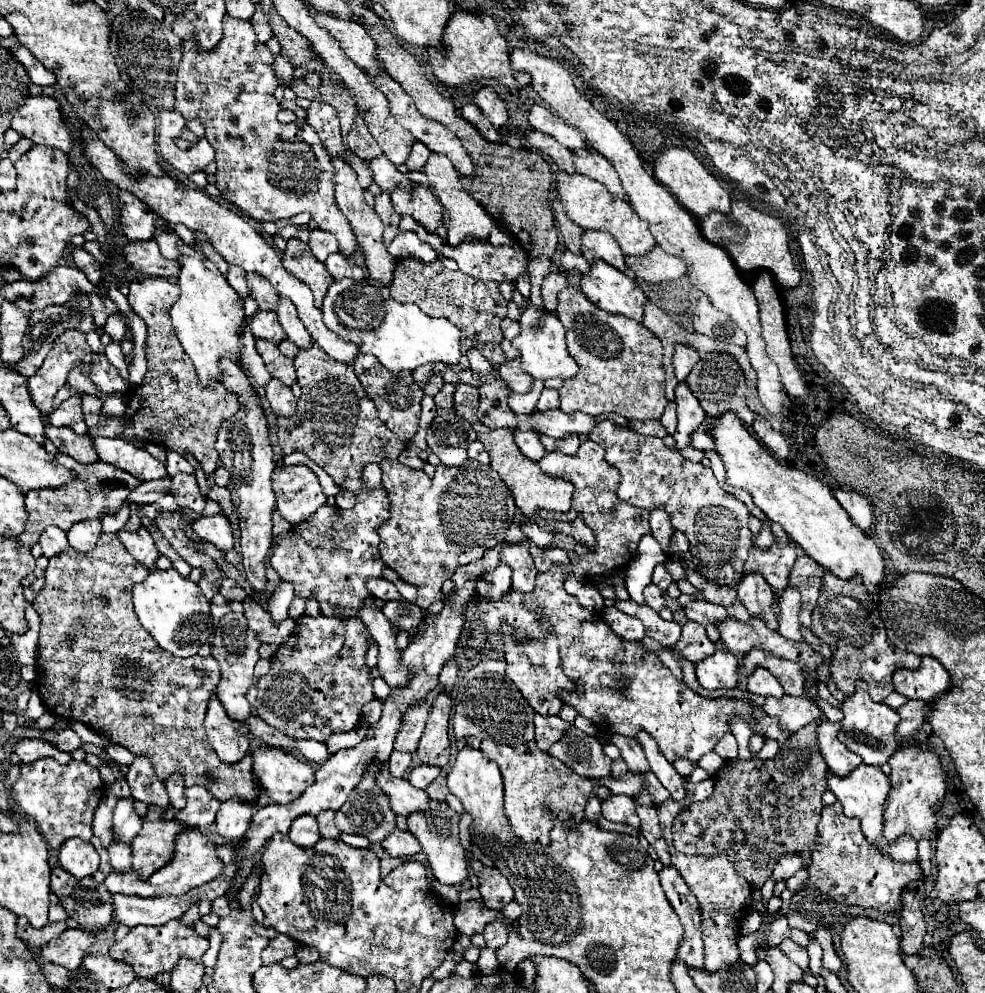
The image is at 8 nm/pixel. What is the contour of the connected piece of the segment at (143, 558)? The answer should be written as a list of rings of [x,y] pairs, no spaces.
[[[141,527],[137,533],[129,533],[129,531],[119,531],[117,533],[119,541],[125,545],[125,549],[147,569],[155,569],[155,561],[159,557],[159,551],[155,547],[153,537],[149,535],[149,531],[145,527]]]

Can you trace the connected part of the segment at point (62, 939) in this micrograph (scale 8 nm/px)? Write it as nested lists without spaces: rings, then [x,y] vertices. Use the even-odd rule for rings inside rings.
[[[75,927],[75,929],[67,929],[57,939],[53,939],[49,945],[45,945],[41,949],[41,955],[49,963],[57,963],[65,969],[77,969],[83,961],[83,955],[93,943],[95,943],[93,933],[87,933]]]

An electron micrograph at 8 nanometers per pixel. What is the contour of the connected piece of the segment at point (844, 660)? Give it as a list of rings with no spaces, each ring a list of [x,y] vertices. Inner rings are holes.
[[[833,573],[823,575],[823,585],[821,585],[821,595],[817,599],[817,605],[813,609],[813,623],[811,631],[815,637],[819,637],[823,643],[827,643],[833,651],[833,659],[829,665],[831,677],[835,679],[837,687],[845,695],[855,693],[855,681],[863,679],[869,685],[869,695],[873,701],[881,703],[891,691],[893,691],[893,673],[899,667],[907,669],[917,669],[919,667],[919,655],[913,655],[909,651],[897,649],[895,655],[895,645],[889,641],[883,621],[879,617],[877,605],[867,593],[865,585],[861,583],[859,577],[853,579],[839,579]]]

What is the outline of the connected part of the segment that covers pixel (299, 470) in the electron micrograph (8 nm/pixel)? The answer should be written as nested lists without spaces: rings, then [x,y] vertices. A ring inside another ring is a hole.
[[[305,465],[277,467],[271,481],[277,495],[277,511],[291,525],[307,521],[327,501],[317,475]]]

